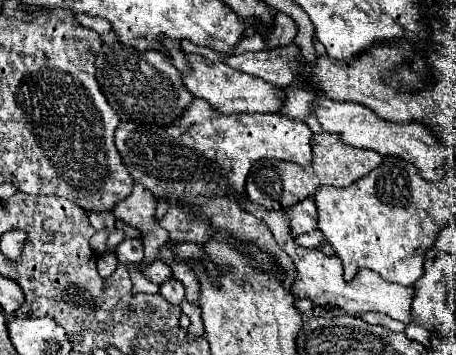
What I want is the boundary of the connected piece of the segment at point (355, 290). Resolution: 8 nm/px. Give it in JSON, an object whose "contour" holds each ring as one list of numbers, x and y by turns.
{"contour":[[243,200,241,206,245,210,251,210,251,214,255,214,257,218,261,218,269,226,277,244,291,256,291,260,295,264,295,270,297,270,297,280,293,284,293,294,297,298,311,298,315,302,315,306,335,304,335,306,339,306,341,310,345,310,347,314,353,314,353,316,359,316,361,312,367,312,367,310,375,310,375,312,383,312,383,314,387,314,395,320,401,320,401,322,411,320,411,316,409,316,411,298,413,298,411,288,387,282,381,276,377,276,377,272,373,272,369,268,359,268,355,278,351,282,345,282,343,266,337,260,337,256,327,258,325,254,321,254,315,248,301,248,293,242,293,238,289,236,289,228,287,228,289,220,287,220,285,212,267,212,265,208,257,208,249,200]]}

